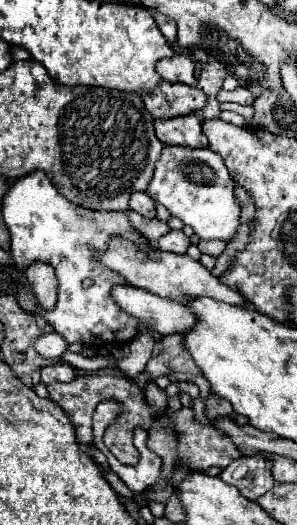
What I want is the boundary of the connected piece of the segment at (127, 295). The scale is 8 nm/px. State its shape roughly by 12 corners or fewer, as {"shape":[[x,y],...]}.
{"shape":[[132,285],[112,295],[126,313],[162,335],[198,323],[186,305]]}

